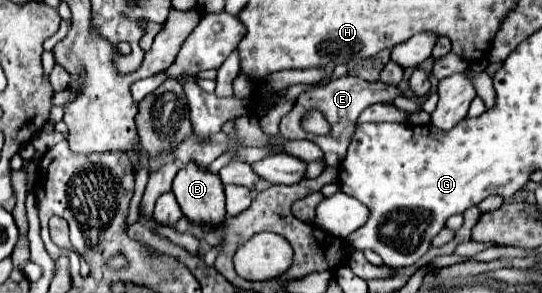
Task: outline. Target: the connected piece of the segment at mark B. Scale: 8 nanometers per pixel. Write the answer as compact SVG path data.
M187 163L173 179L173 193L183 215L197 225L219 225L225 219L225 193L219 175Z

